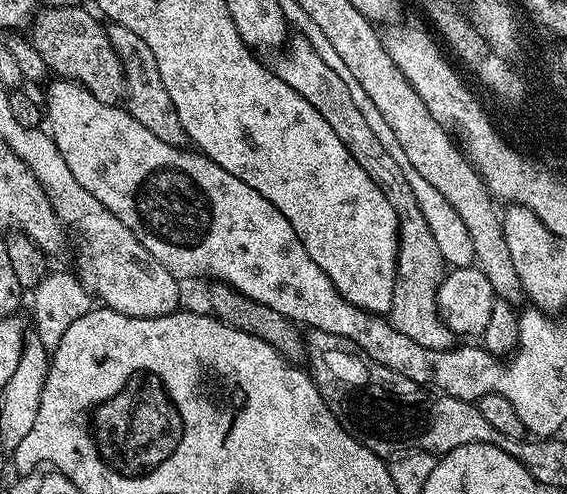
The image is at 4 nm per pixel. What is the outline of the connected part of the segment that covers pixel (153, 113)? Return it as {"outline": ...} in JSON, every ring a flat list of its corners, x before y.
{"outline":[[110,24,108,31,111,47,115,47,115,55,119,55,125,72,124,108,129,110,136,121,143,123,147,131,159,135,163,143,184,146,187,138,183,123,179,123,179,111,175,111,171,95,167,95,167,87,163,87,163,79,159,75,159,67,155,67,155,54,151,52,151,47,147,47,147,43,143,43,135,31,127,31,127,27,122,25]]}

